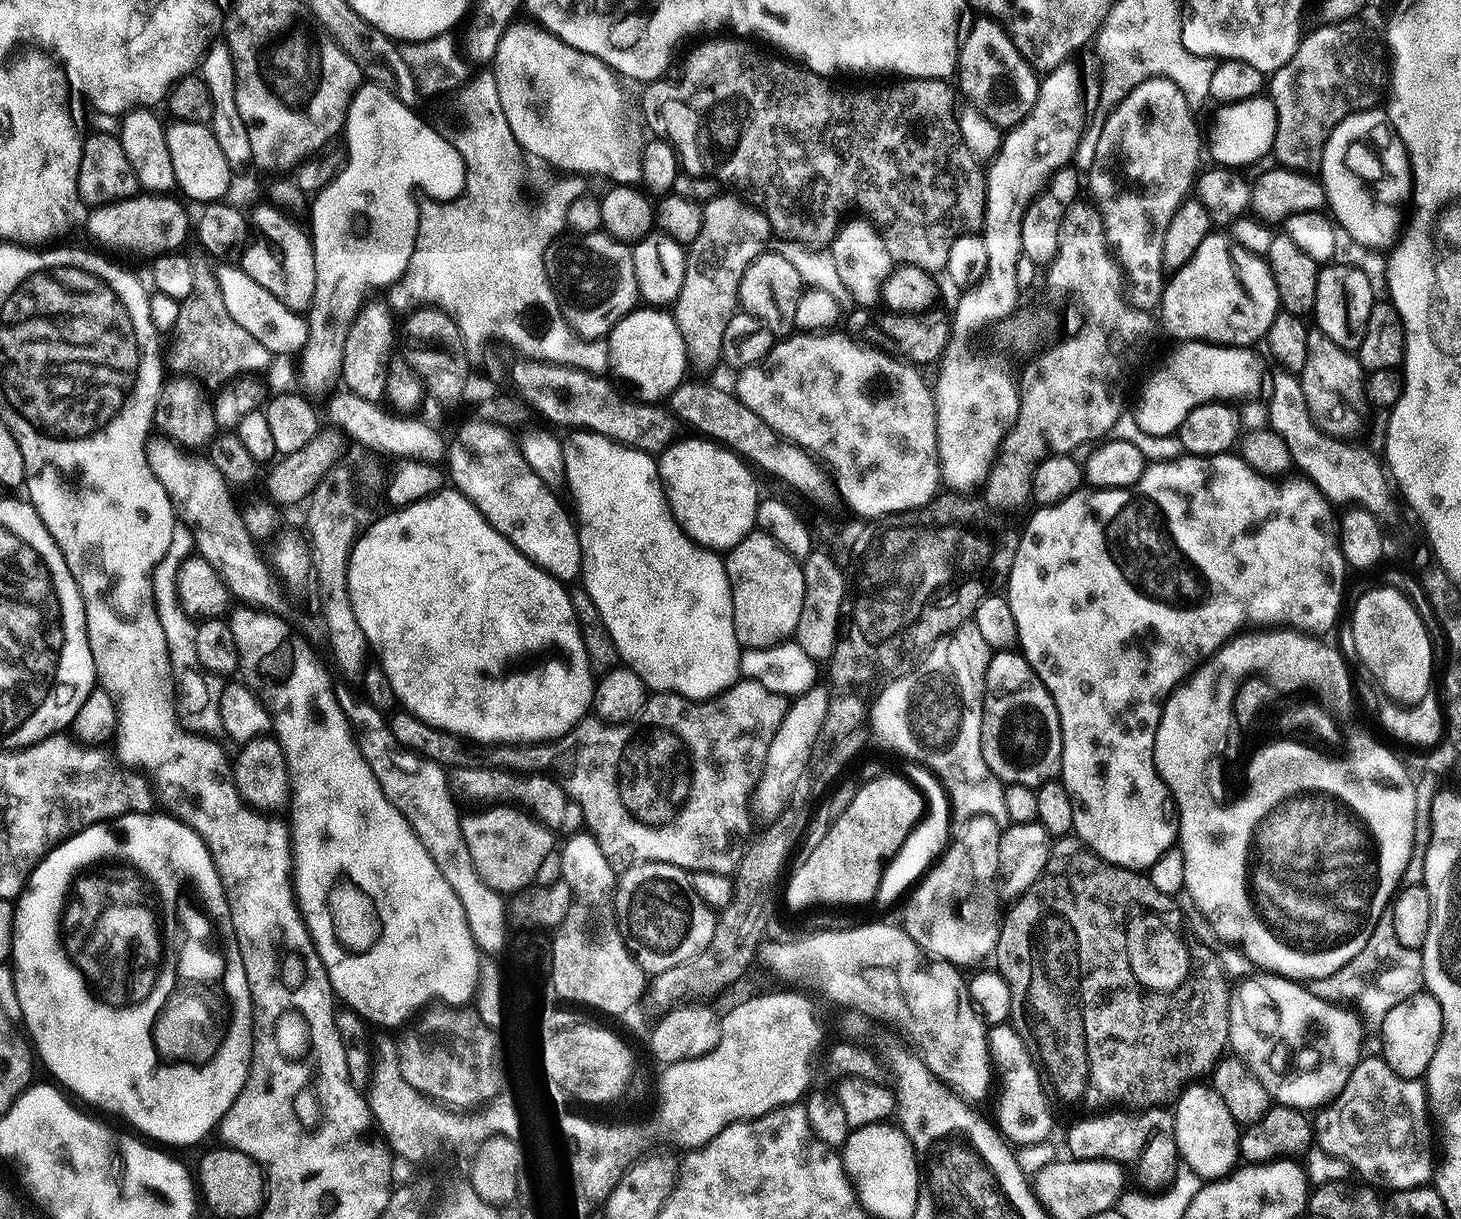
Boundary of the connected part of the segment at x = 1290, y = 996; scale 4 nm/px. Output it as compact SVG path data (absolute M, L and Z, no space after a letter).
M1263 970L1235 985L1230 1002L1228 1043L1231 1051L1266 1086L1276 1104L1301 1110L1319 1110L1340 1093L1354 1066L1362 1059L1366 1029L1351 1007L1331 1004L1308 991L1303 983Z

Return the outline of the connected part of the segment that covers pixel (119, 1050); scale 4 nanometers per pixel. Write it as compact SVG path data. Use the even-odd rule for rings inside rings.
M153 810L126 812L115 820L92 824L61 840L36 863L36 869L28 875L28 883L14 904L16 913L10 967L14 986L18 990L22 1024L26 1032L28 1027L27 1035L34 1045L39 1063L41 1060L53 1076L51 1079L73 1097L81 1096L86 1103L96 1108L117 1112L126 1123L137 1128L137 1133L145 1132L140 1134L164 1146L196 1144L211 1128L213 1131L219 1125L248 1077L248 1062L252 1056L252 1033L249 1028L252 999L248 993L244 967L239 958L232 957L231 960L226 949L211 948L204 941L212 932L212 920L200 909L196 900L224 900L224 887L220 884L208 848L190 826L175 816ZM191 936L197 936L200 941L195 944Z

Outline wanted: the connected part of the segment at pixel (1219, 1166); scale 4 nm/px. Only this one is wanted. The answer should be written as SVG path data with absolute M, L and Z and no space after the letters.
M1204 1082L1188 1085L1174 1102L1174 1134L1179 1159L1197 1172L1201 1181L1211 1182L1227 1177L1240 1160L1241 1125L1226 1110L1226 1102Z

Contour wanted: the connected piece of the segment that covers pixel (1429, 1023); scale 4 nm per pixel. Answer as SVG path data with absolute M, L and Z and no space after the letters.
M1421 990L1405 1001L1398 1002L1382 1022L1378 1036L1384 1043L1382 1058L1402 1078L1420 1080L1427 1073L1430 1058L1438 1050L1438 1038L1442 1034L1442 1006L1426 990Z

